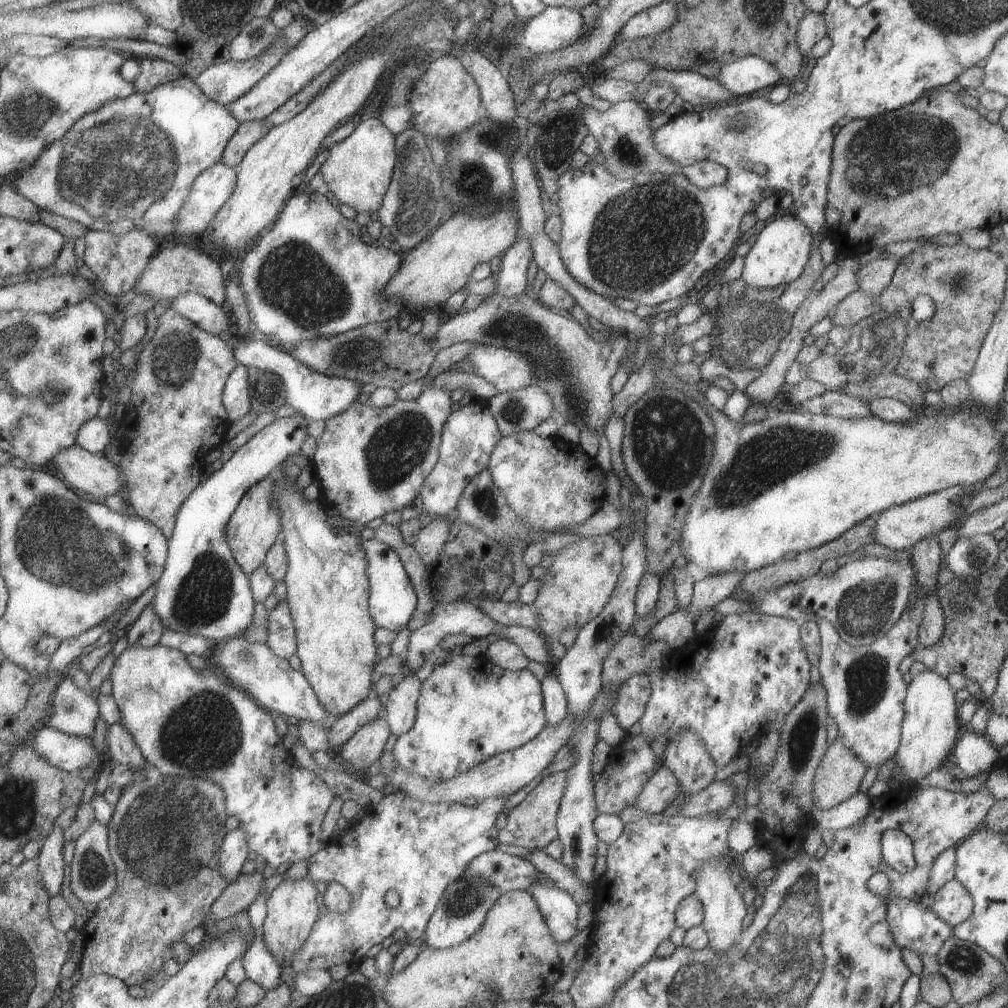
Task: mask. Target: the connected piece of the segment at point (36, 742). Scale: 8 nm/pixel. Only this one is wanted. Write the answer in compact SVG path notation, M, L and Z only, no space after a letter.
M44 724L36 729L31 746L51 766L72 774L87 767L94 758L100 758L102 753L96 751L91 738L69 736Z

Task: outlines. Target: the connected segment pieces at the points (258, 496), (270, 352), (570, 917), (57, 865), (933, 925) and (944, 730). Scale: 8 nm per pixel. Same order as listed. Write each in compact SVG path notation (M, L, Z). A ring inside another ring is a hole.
M272 474L272 476L265 477L250 486L227 521L225 531L227 544L229 544L235 562L246 575L262 564L267 550L280 539L279 512L271 504L271 494L273 494L273 484L275 484L273 477Z
M235 336L232 337L232 340L233 348L230 349L235 362L244 367L253 366L279 376L285 390L285 405L291 406L293 410L297 410L300 415L311 421L329 420L329 418L345 412L349 408L349 404L353 404L360 393L361 384L357 384L355 380L328 377L315 372L301 362L297 362L291 354L275 343L265 344L253 337L243 340L243 338Z
M537 880L527 890L535 900L547 928L557 944L564 944L576 936L578 904L568 892L547 880Z
M55 826L49 834L42 840L41 848L37 855L39 872L41 872L41 882L47 890L49 896L61 894L61 880L63 880L63 860L62 848L65 838L63 830Z
M899 896L888 898L885 912L894 943L899 948L915 952L919 957L924 954L936 955L943 942L952 936L953 927L939 918L929 907L925 908L920 901L913 902L913 900L899 898Z
M926 669L913 675L907 685L903 701L903 720L901 721L900 743L895 756L895 766L905 780L917 782L929 772L937 770L944 764L949 765L953 744L957 742L957 709L954 690L935 672Z

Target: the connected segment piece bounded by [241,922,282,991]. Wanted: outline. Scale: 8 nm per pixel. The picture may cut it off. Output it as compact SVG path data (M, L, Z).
M260 922L257 928L254 928L251 944L241 955L241 964L246 978L268 991L281 982L279 973L282 968L265 948L261 934L262 923Z

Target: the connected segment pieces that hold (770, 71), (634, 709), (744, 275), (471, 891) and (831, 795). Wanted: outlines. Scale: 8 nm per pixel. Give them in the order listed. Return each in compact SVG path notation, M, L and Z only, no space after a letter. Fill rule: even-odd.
M753 55L721 64L717 72L717 82L725 86L727 92L742 97L758 93L759 90L773 88L783 81L773 64Z
M643 673L624 680L617 692L614 715L618 725L626 730L643 716L647 700L651 696L649 676Z
M791 211L779 218L776 216L775 220L771 220L756 235L751 250L743 257L740 277L746 286L759 290L785 286L797 280L809 260L812 236L813 234L805 228L805 224L801 224Z
M458 878L450 882L439 897L439 902L433 914L429 917L424 930L424 941L427 946L434 949L444 949L454 947L463 940L467 940L469 936L473 936L473 932L477 932L477 928L483 924L485 914L495 900L499 898L499 892L495 886L491 886L487 880L483 878Z
M837 736L826 748L813 778L811 798L817 810L829 810L858 792L865 764Z

